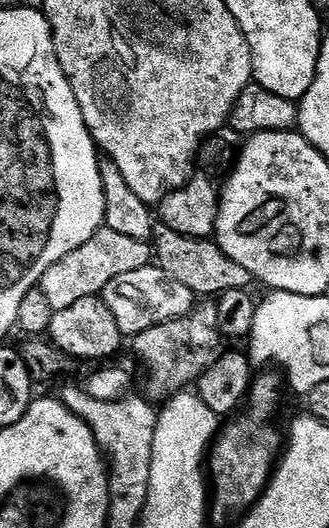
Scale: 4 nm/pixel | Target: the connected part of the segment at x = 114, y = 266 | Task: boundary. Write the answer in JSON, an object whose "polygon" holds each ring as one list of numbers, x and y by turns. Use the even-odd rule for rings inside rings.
{"polygon":[[102,226,79,250,71,250,55,266,51,266,43,274,40,290,50,302,53,312,67,310,67,306,75,306,83,298,101,296,105,291,107,282,119,278,119,274,131,274,131,270,143,270,150,267,154,259,152,247,144,240,127,238,127,234,119,234,119,230,111,230]]}

